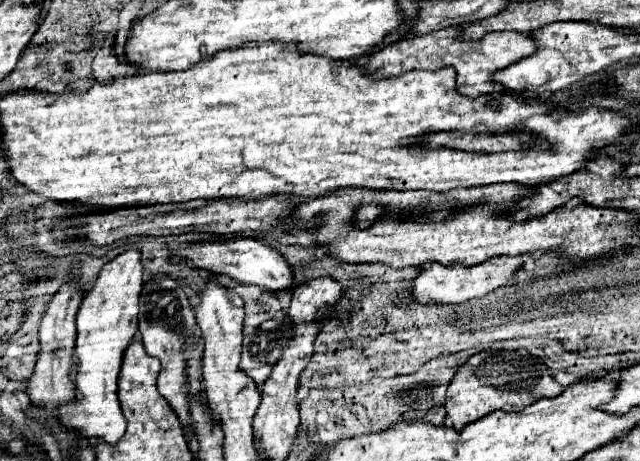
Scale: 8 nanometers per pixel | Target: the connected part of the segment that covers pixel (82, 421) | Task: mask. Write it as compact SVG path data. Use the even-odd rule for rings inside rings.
M125 250L123 254L109 260L93 288L85 292L81 308L77 314L77 342L75 342L75 402L67 404L59 412L63 426L79 430L83 438L95 444L95 438L105 442L117 442L125 432L125 418L117 400L117 374L119 364L125 352L125 346L131 342L137 332L137 314L139 314L139 294L143 286L143 264L139 250Z

